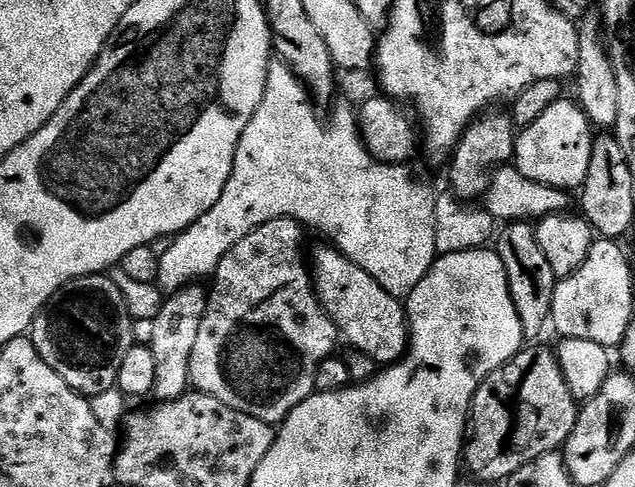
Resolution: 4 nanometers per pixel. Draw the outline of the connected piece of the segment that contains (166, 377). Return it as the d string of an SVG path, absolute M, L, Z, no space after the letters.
M205 284L186 285L179 293L169 294L163 300L159 314L149 322L150 338L148 344L156 359L156 383L153 396L159 402L174 401L191 388L190 360L192 347L196 347L196 335L200 335L200 323L208 307L208 289Z

